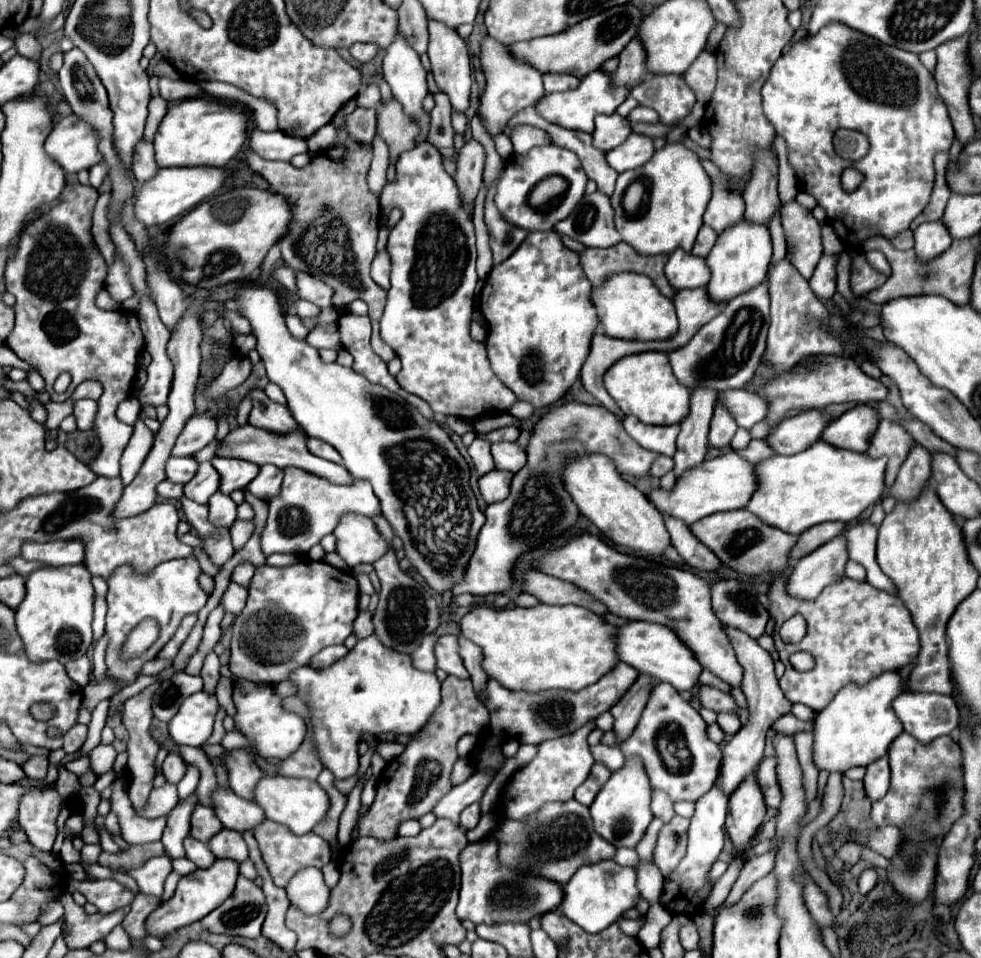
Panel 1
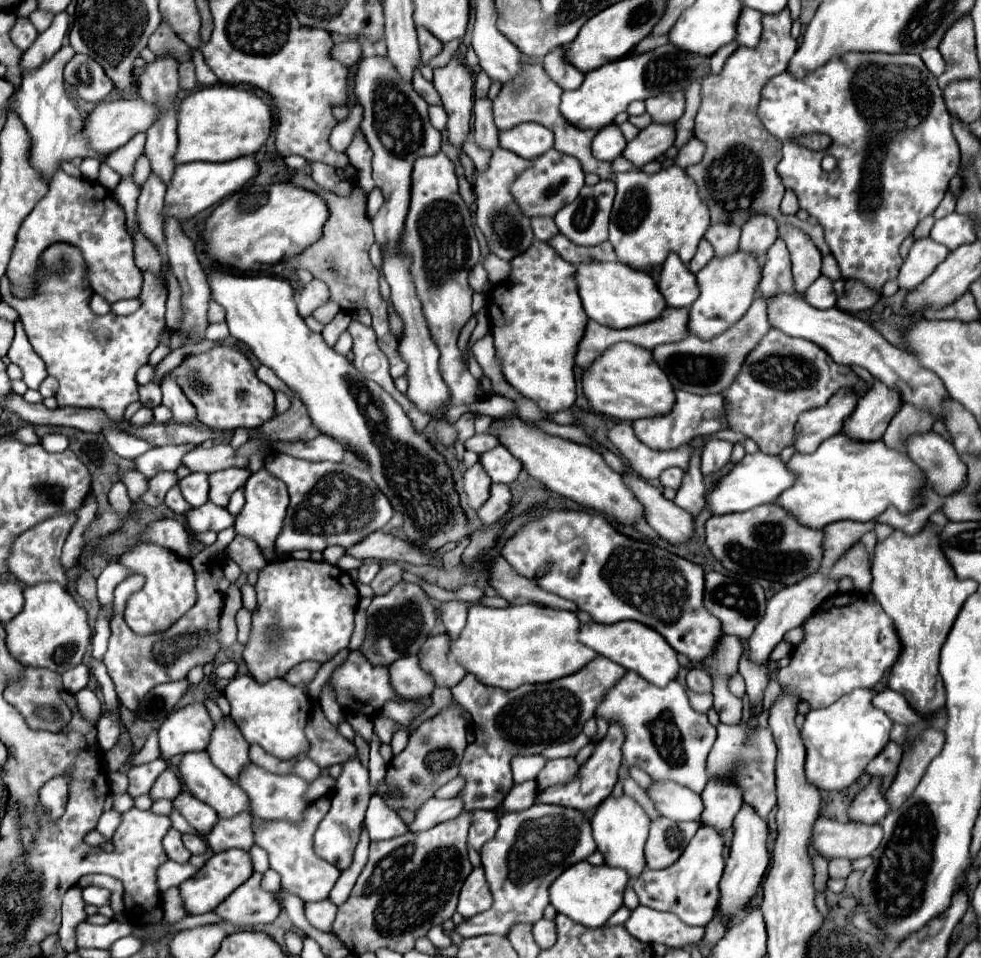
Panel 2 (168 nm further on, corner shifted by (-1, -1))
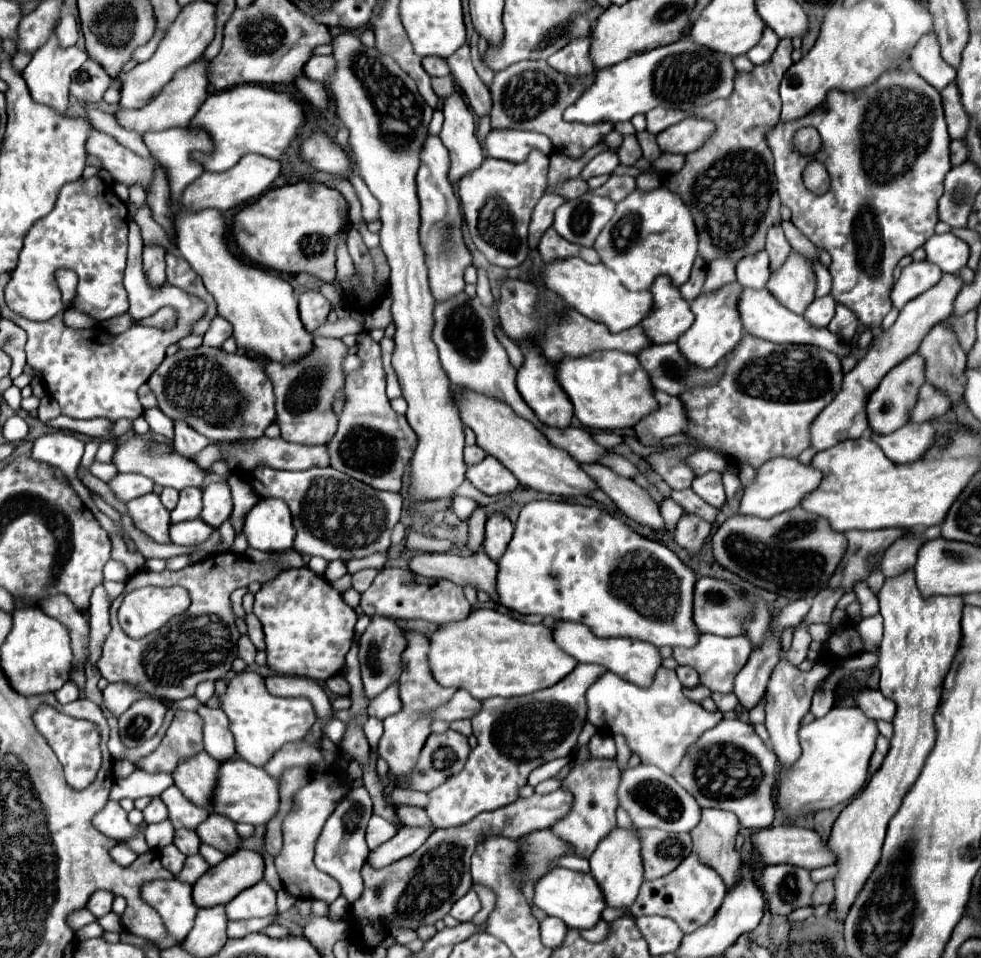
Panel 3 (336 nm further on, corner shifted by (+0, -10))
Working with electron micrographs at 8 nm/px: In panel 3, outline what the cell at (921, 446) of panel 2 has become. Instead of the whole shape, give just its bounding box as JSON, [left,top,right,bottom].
[870,423,934,463]

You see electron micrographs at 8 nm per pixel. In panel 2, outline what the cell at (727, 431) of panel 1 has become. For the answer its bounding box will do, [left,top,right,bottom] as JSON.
[701,440,733,474]

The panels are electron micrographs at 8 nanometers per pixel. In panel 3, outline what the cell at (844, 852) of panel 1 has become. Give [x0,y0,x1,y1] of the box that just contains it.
[812,881,834,907]

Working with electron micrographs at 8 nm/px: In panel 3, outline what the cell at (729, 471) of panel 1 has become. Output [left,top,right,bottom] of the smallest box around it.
[738,457,824,519]

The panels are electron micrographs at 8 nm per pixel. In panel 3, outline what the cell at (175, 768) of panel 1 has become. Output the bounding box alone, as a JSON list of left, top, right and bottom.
[142,797,166,825]

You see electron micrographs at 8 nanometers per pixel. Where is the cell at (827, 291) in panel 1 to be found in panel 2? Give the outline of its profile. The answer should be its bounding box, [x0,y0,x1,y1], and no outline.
[805,276,837,308]

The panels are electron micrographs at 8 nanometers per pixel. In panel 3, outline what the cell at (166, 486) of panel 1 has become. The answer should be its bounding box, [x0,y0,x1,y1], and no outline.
[90,461,116,481]

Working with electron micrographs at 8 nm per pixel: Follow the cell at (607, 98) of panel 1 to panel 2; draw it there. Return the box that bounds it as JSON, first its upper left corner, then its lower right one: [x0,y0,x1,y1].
[561,44,705,130]

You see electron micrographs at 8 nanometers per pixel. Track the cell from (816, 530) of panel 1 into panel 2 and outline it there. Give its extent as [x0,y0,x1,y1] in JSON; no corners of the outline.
[823,520,873,570]

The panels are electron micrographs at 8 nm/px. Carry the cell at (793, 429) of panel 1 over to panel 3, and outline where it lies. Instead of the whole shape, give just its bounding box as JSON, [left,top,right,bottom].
[812,275,962,451]

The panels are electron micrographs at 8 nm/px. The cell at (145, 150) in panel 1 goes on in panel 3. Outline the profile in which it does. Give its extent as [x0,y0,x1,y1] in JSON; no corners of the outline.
[144,247,166,289]

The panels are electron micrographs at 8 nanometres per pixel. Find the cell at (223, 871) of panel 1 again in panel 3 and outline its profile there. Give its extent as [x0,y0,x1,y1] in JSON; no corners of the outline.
[194,849,264,907]

